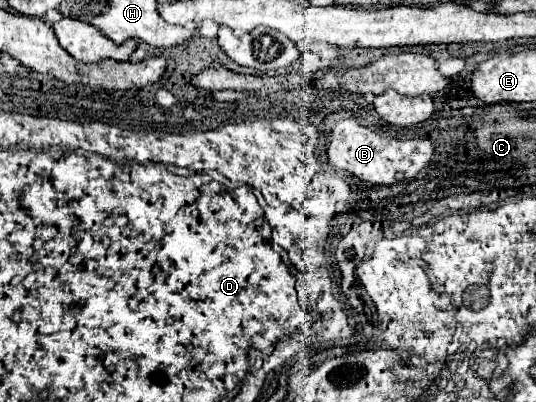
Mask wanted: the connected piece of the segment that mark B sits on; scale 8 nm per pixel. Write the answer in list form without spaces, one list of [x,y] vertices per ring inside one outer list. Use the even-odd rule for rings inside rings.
[[[346,118],[334,124],[332,140],[328,146],[328,162],[334,168],[346,170],[360,180],[382,184],[382,186],[390,186],[390,184],[398,184],[414,178],[432,160],[432,154],[434,154],[434,148],[430,140],[386,138],[374,130],[368,130],[366,126],[360,126],[352,118]]]

